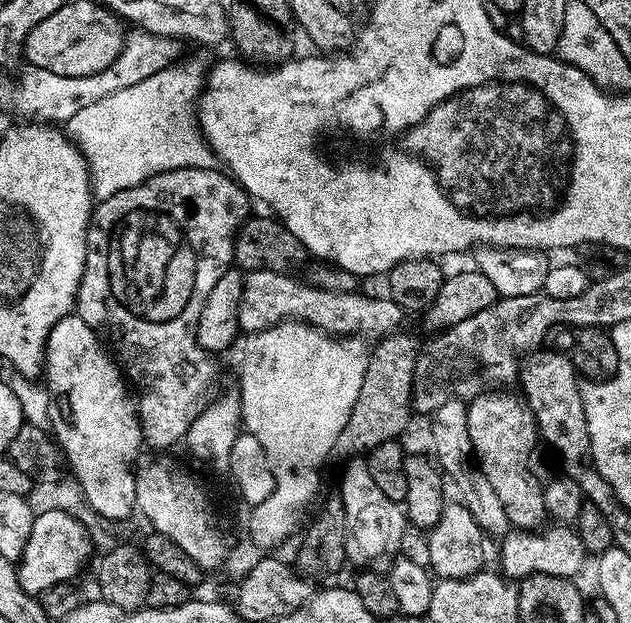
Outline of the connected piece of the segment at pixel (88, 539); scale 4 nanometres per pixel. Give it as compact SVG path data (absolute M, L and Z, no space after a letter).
M38 510L33 516L31 537L27 539L27 545L16 564L17 576L25 592L37 597L42 591L51 589L51 585L76 580L76 575L92 551L93 539L75 516L65 511Z

